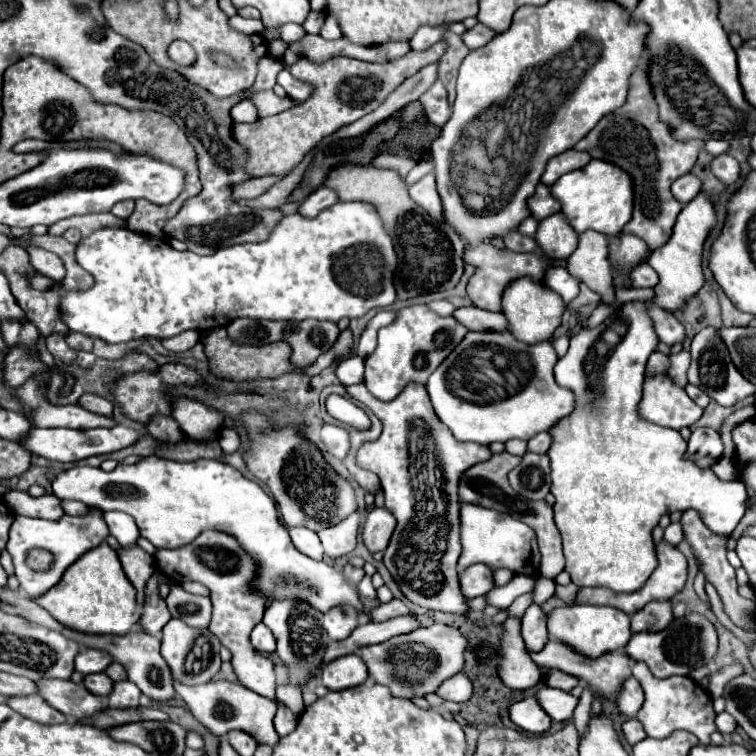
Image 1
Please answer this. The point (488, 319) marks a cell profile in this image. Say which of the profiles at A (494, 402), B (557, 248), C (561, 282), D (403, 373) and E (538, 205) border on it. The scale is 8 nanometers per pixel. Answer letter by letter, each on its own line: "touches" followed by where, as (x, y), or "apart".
A: touches (489, 331)
B: apart
C: apart
D: touches (461, 322)
E: apart

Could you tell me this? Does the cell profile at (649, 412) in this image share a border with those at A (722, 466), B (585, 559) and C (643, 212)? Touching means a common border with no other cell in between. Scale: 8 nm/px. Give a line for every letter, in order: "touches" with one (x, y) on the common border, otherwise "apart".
A: apart
B: touches (648, 419)
C: apart

